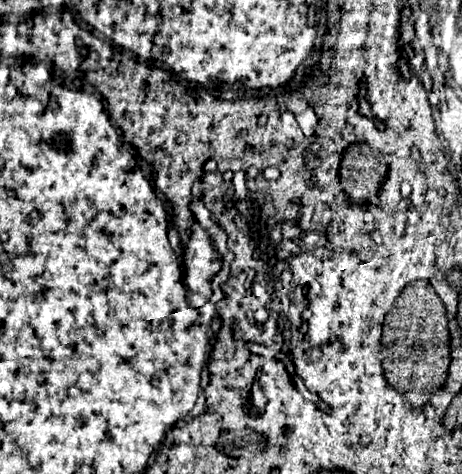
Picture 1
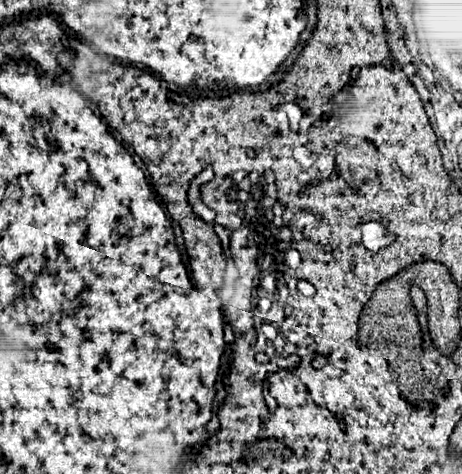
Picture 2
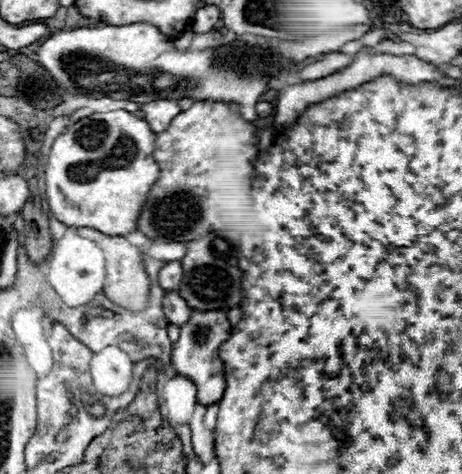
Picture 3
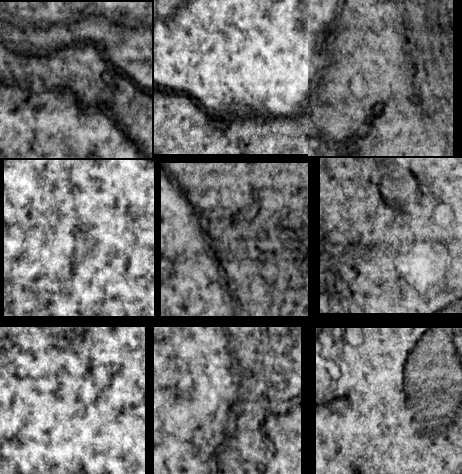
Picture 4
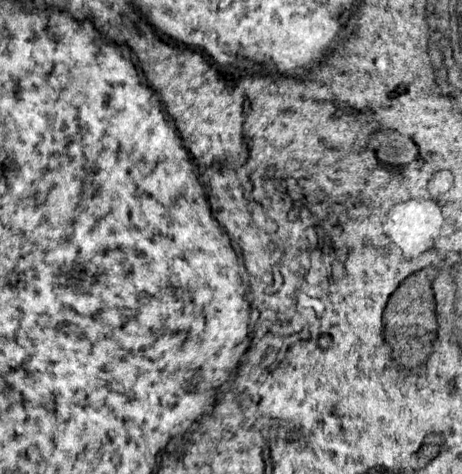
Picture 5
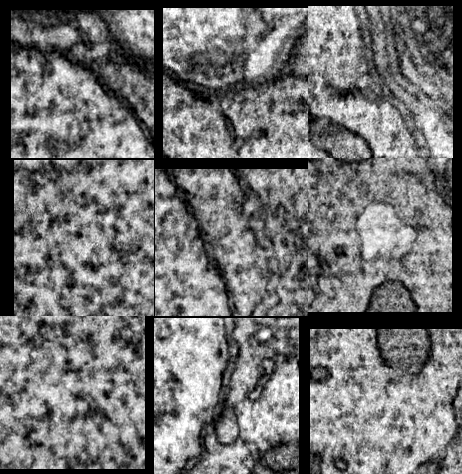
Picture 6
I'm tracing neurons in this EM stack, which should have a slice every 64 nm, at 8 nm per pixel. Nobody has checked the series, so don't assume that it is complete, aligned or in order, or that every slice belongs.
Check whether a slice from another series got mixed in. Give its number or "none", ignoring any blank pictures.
3

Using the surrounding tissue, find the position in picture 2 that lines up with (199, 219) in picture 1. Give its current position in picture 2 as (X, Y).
(195, 221)

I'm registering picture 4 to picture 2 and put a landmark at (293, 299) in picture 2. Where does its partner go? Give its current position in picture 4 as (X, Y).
(338, 348)

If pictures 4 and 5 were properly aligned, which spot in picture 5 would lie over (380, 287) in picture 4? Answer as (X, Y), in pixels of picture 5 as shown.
(364, 244)

